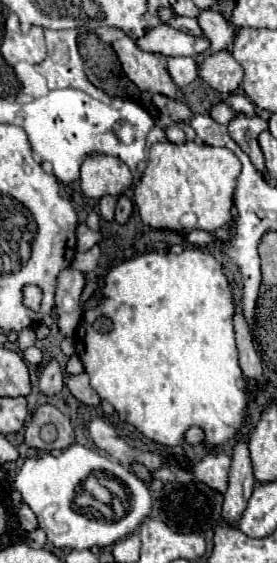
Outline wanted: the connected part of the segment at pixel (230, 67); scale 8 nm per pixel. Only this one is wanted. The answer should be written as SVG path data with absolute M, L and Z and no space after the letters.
M220 50L216 54L210 54L198 64L198 76L204 82L208 82L214 90L230 94L240 88L244 72L228 50Z

